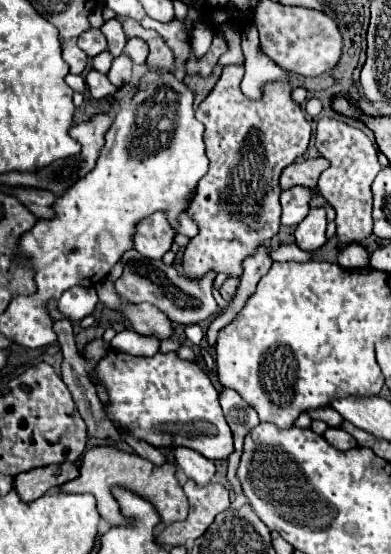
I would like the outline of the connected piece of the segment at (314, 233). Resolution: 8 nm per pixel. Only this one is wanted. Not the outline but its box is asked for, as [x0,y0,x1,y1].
[296,209,326,251]

